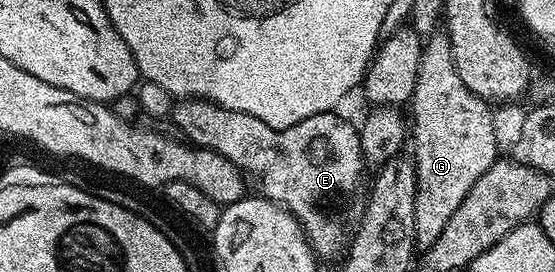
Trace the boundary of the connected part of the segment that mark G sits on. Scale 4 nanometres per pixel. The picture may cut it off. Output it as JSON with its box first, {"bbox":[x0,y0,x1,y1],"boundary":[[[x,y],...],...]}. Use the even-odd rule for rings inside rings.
{"bbox":[409,29,499,248],"boundary":[[[439,29],[426,36],[421,53],[421,69],[417,73],[417,85],[409,104],[409,135],[415,138],[415,241],[420,248],[431,247],[453,213],[457,213],[465,197],[477,182],[477,177],[493,165],[499,151],[499,139],[495,136],[495,115],[490,111],[488,100],[474,95],[461,81],[461,73],[453,65],[453,49],[446,30]]]}

